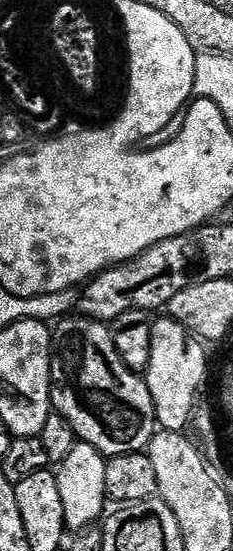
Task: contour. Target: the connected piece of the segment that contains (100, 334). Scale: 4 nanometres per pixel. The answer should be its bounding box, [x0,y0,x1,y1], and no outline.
[51,314,157,458]

